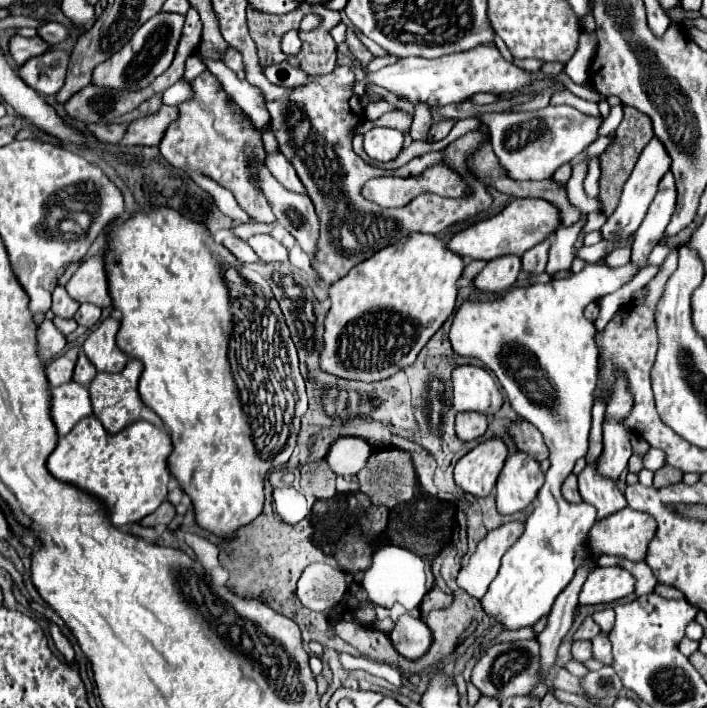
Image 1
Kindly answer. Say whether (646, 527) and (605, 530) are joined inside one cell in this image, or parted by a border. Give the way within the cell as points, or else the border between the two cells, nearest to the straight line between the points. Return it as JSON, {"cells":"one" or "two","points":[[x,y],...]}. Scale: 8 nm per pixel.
{"cells":"one","points":[[637,530]]}

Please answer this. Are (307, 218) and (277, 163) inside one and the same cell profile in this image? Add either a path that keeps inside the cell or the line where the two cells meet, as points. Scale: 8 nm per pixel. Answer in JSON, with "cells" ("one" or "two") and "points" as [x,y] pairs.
{"cells":"two","points":[[265,165],[274,176],[274,179],[277,179],[277,182],[285,190],[308,196]]}

